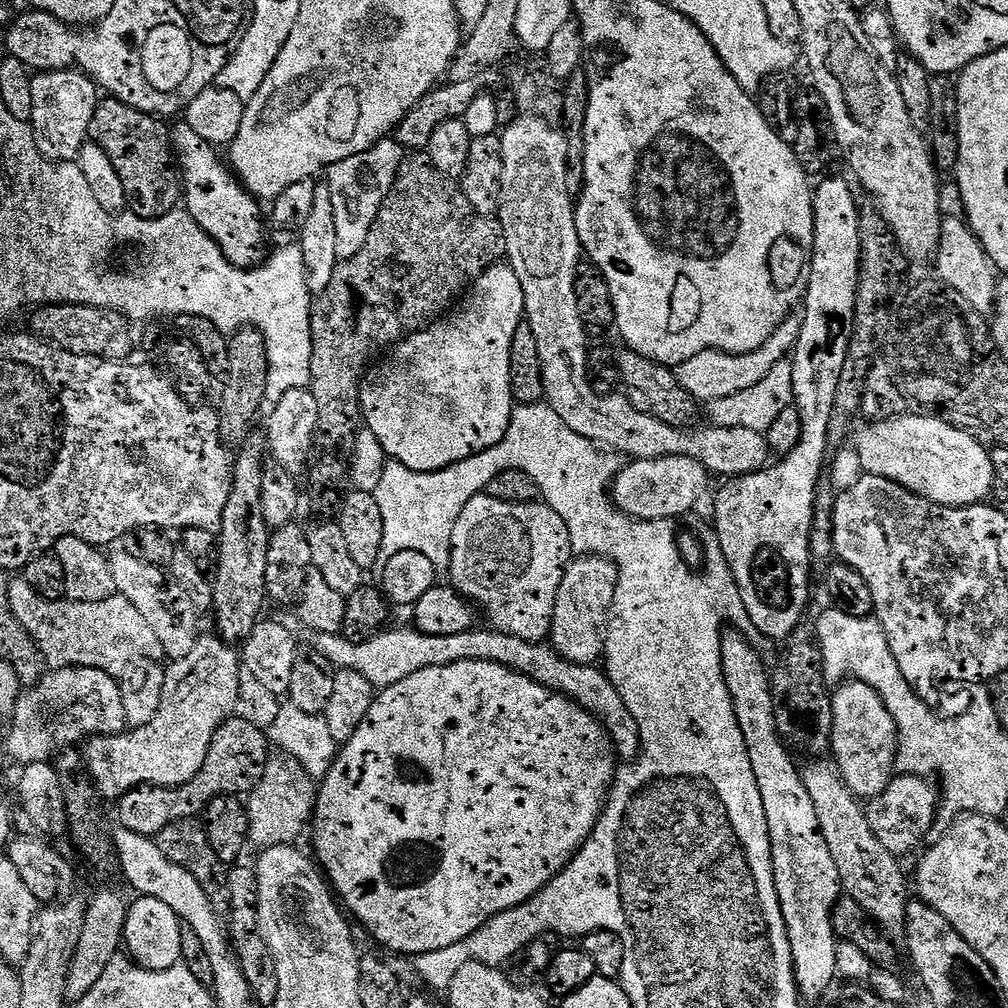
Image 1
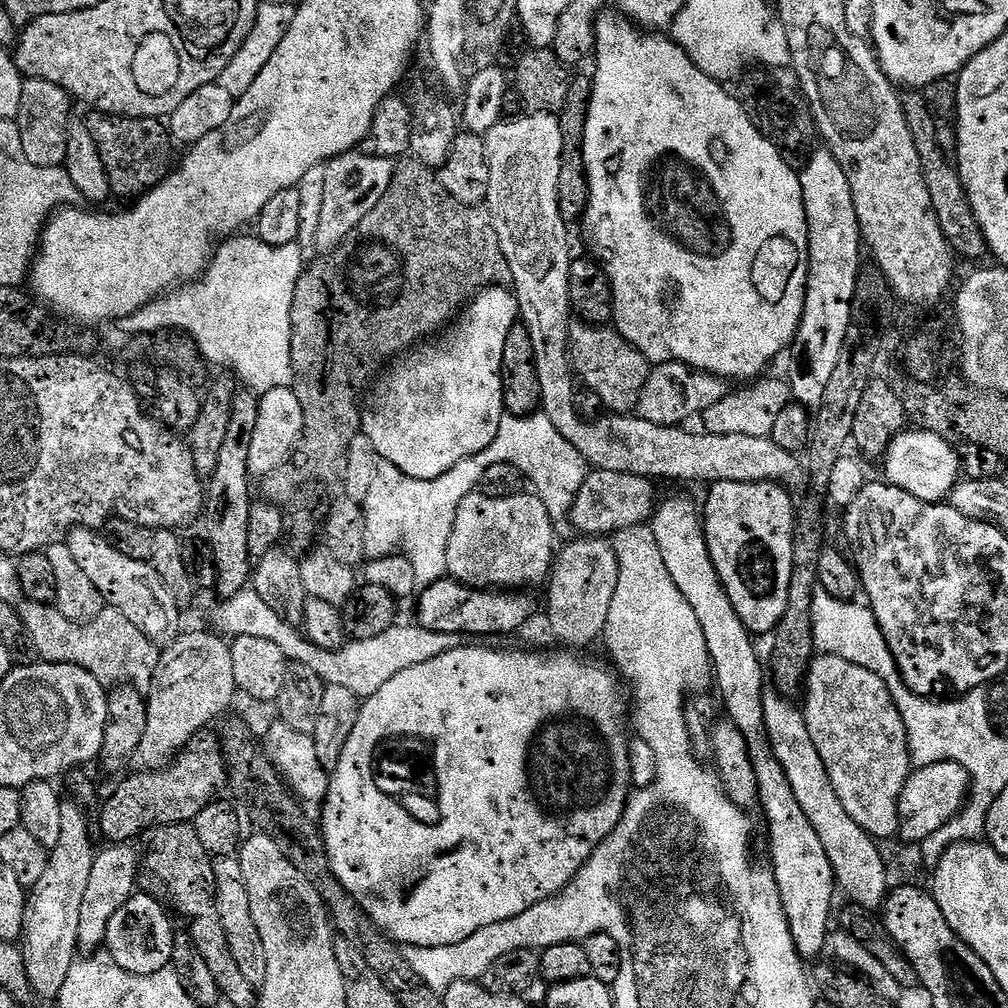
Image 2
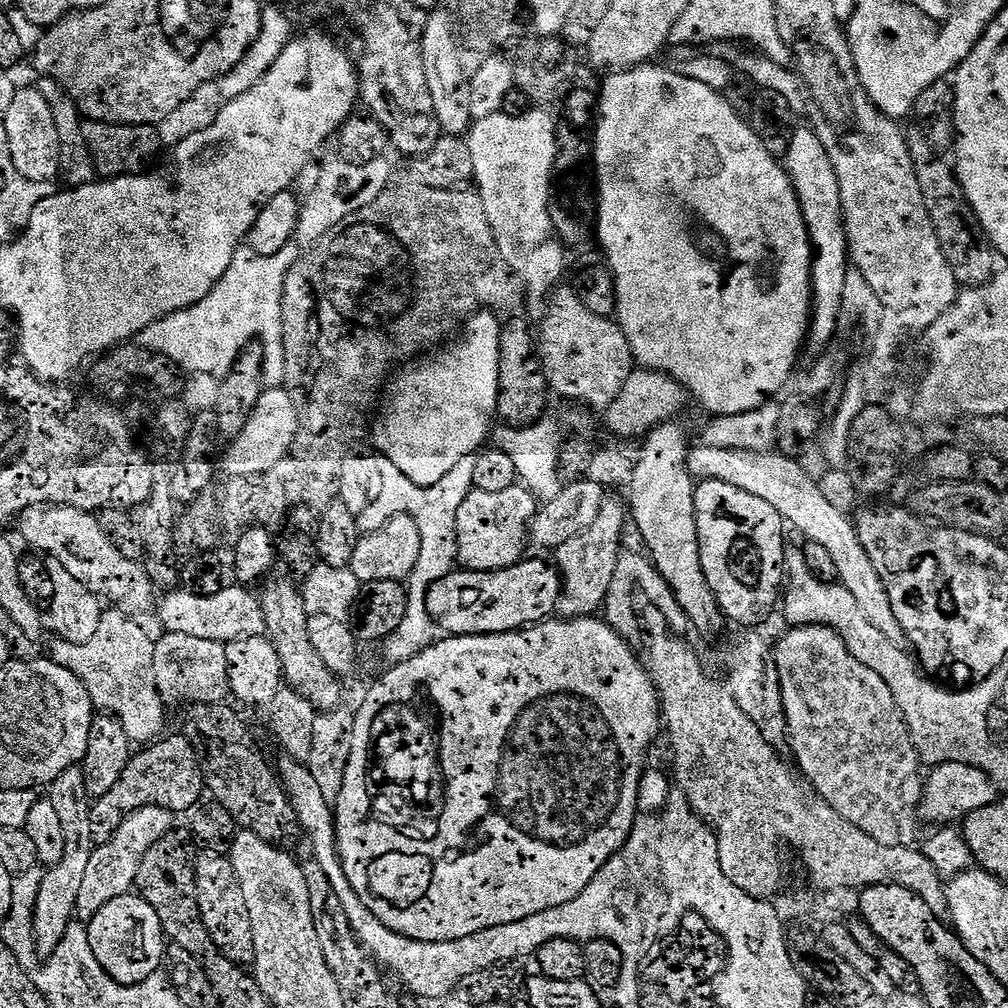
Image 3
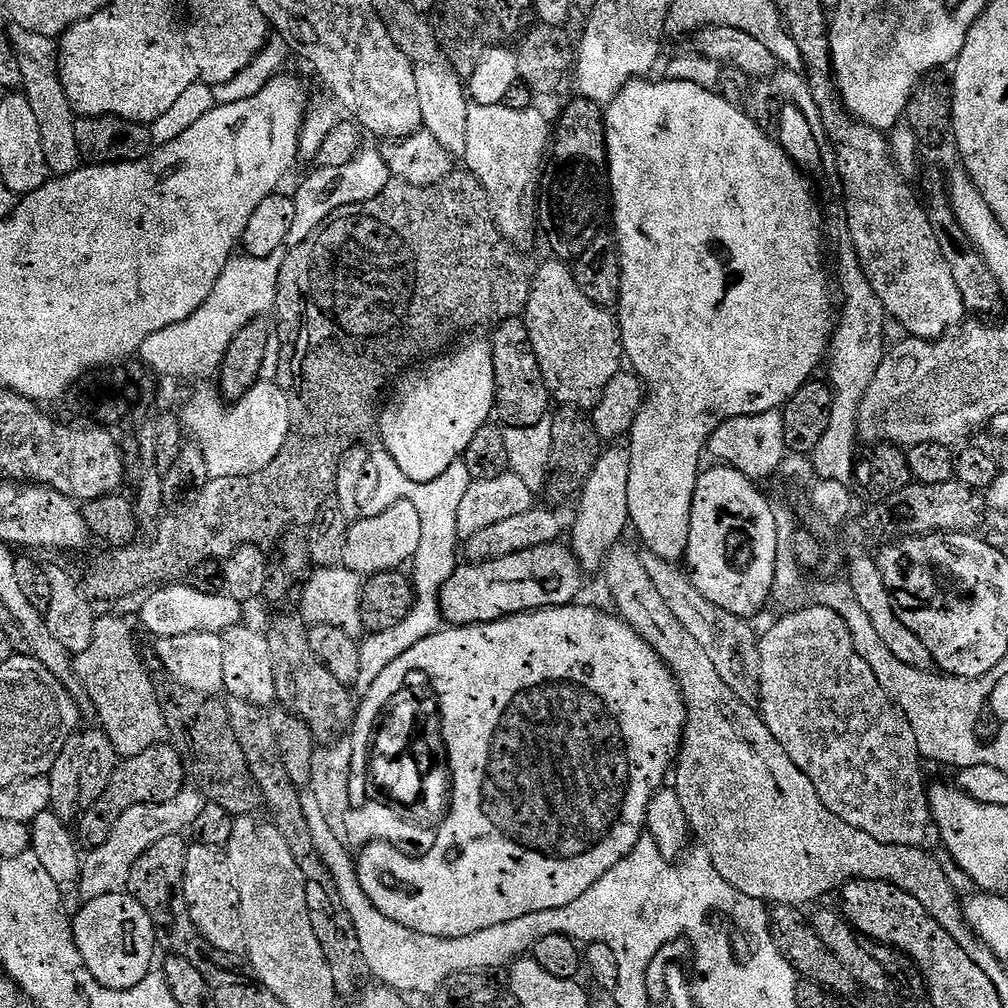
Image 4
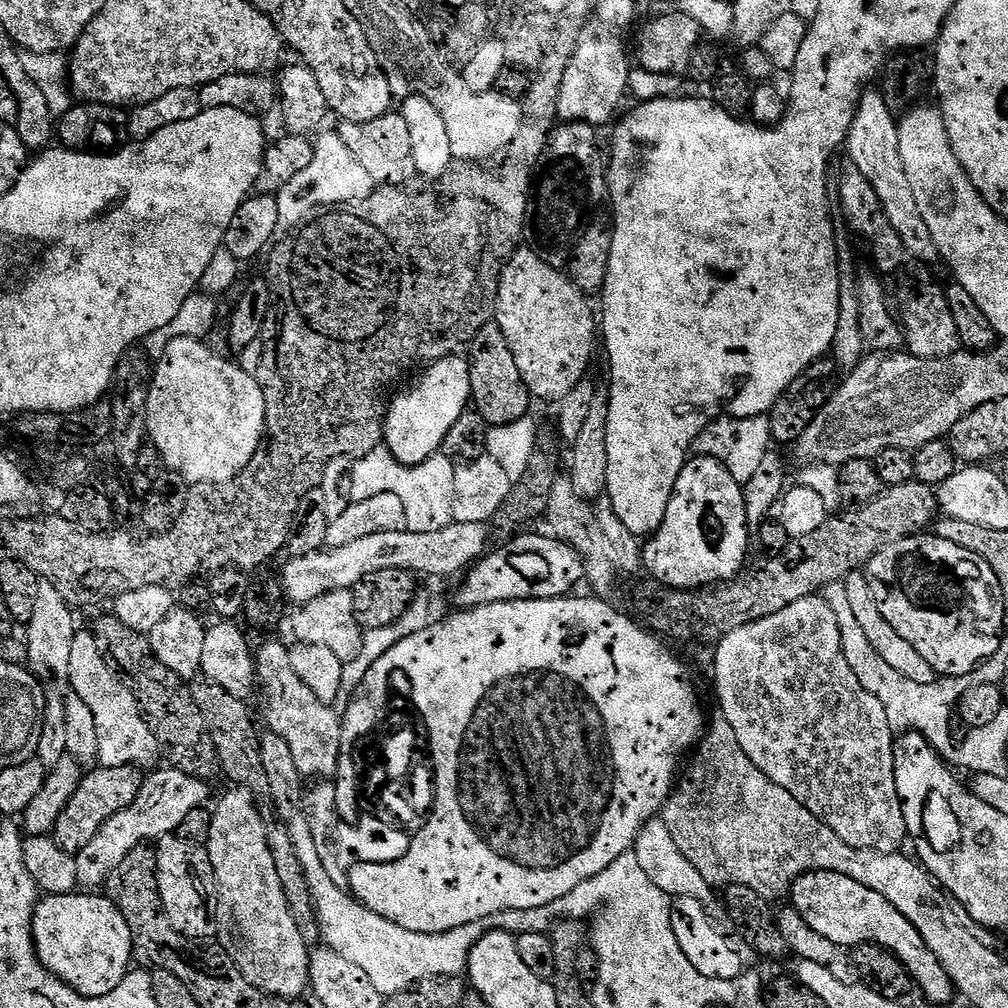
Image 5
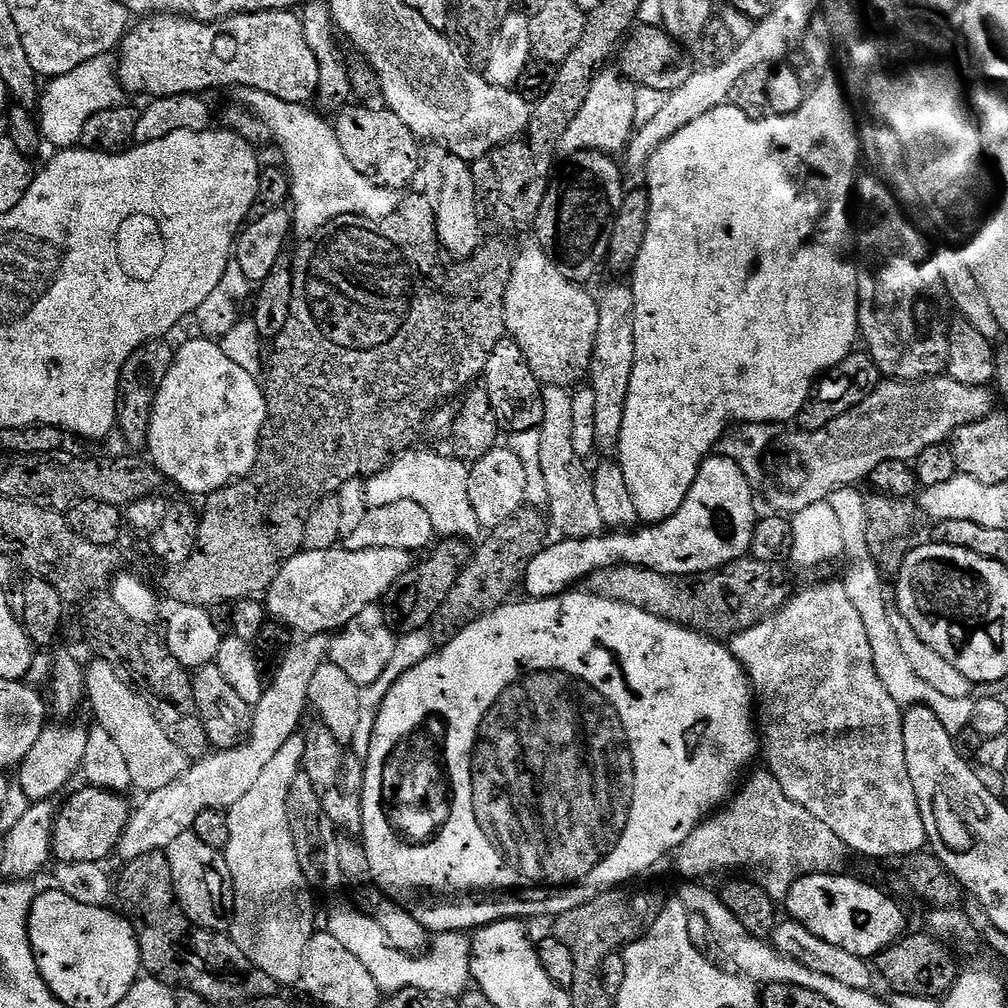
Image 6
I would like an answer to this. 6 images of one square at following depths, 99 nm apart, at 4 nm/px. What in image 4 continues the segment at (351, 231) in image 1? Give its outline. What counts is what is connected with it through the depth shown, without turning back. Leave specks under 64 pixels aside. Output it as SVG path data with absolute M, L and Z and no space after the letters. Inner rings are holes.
M363 149L355 159L340 167L316 168L315 171L294 192L295 212L290 226L287 245L293 249L301 245L338 209L352 207L372 200L391 183L392 175L381 151Z

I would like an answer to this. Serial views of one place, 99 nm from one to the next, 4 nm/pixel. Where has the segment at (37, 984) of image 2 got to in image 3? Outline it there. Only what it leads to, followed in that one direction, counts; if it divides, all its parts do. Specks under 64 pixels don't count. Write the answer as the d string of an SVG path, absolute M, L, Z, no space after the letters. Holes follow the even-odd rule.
M77 766L66 770L50 786L52 799L51 808L62 822L65 834L65 854L60 863L49 867L41 878L41 888L38 890L37 902L33 906L31 917L33 934L36 937L36 951L41 957L51 957L68 929L70 921L77 915L76 903L78 890L85 878L86 866L90 863L94 841L90 830L93 801L86 790L86 778L83 767Z

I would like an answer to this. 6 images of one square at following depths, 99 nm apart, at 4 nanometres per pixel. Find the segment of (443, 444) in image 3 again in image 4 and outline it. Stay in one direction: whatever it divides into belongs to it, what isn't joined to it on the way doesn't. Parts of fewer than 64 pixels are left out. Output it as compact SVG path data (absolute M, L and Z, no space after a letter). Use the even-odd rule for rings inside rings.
M487 339L476 340L473 344L468 344L465 348L457 347L457 352L449 351L447 354L440 354L431 362L425 363L421 372L417 370L408 370L403 373L395 381L394 387L391 389L392 397L387 397L386 403L388 413L384 414L380 419L380 434L382 438L382 448L394 458L394 462L401 467L401 472L406 478L416 483L429 483L431 480L438 478L446 472L452 463L459 461L463 457L464 451L470 446L470 442L474 439L474 434L482 429L484 424L489 423L493 419L494 409L496 407L496 383L494 382L494 358L492 357L492 346Z

